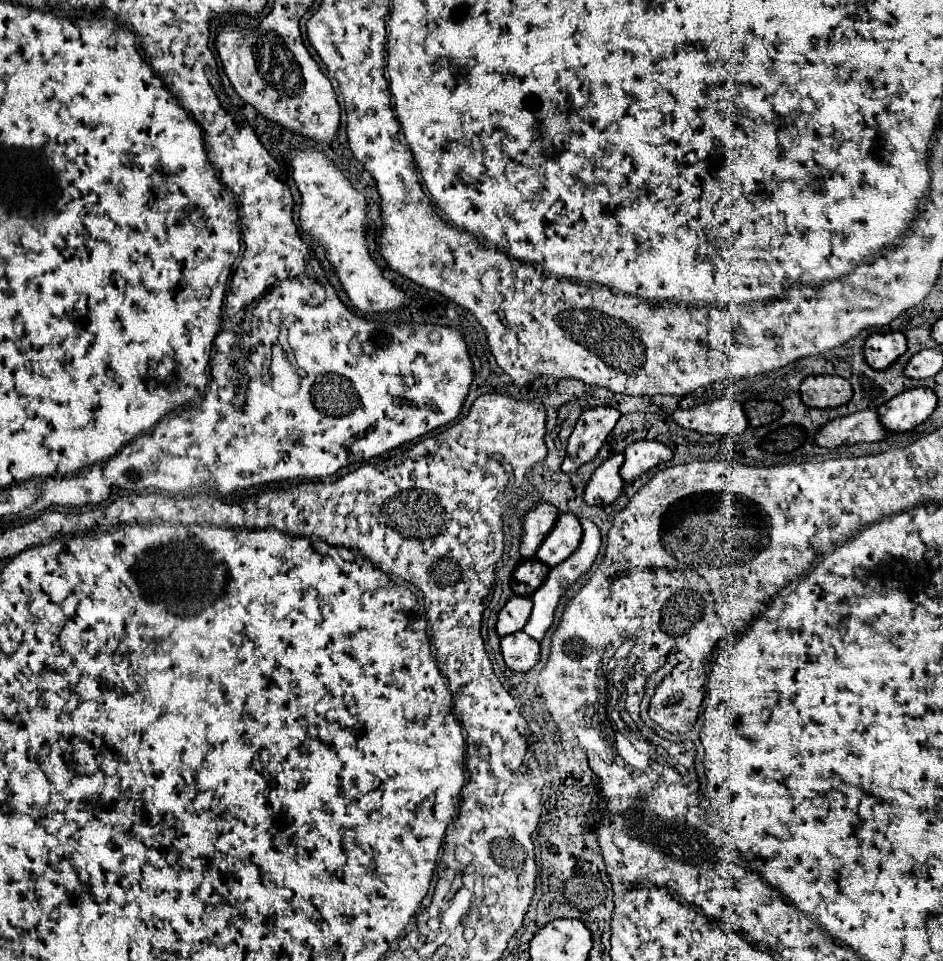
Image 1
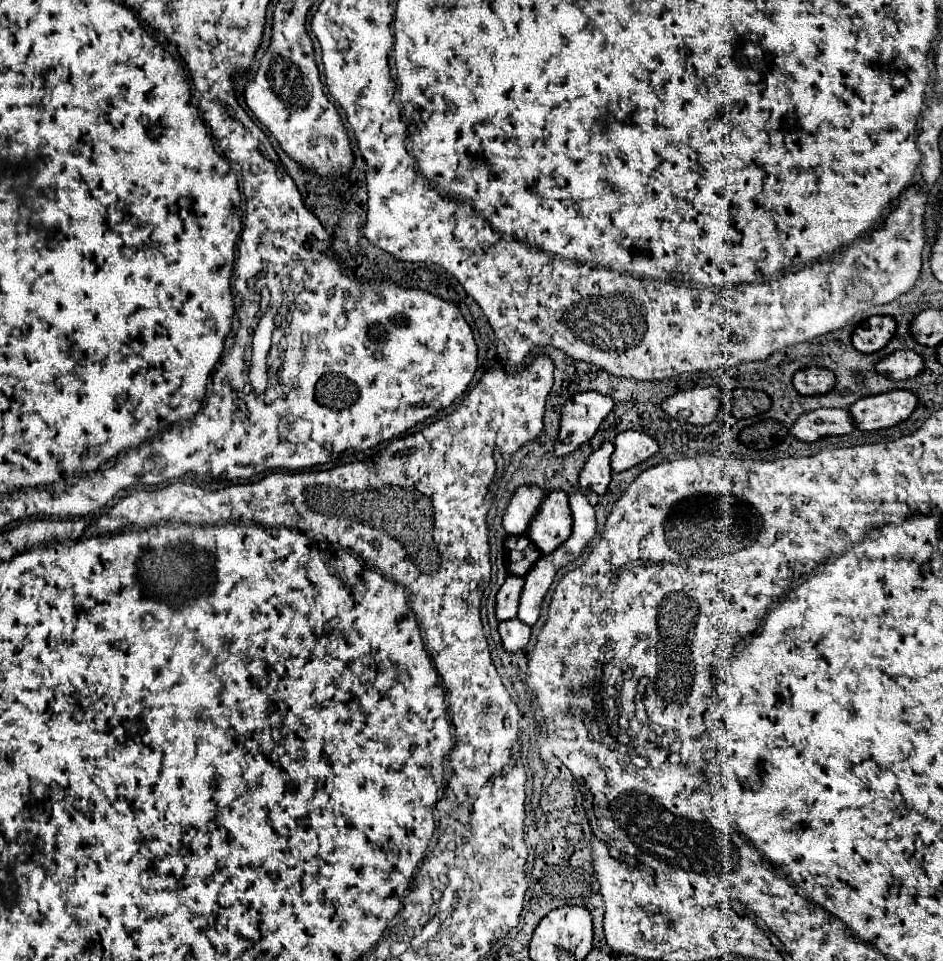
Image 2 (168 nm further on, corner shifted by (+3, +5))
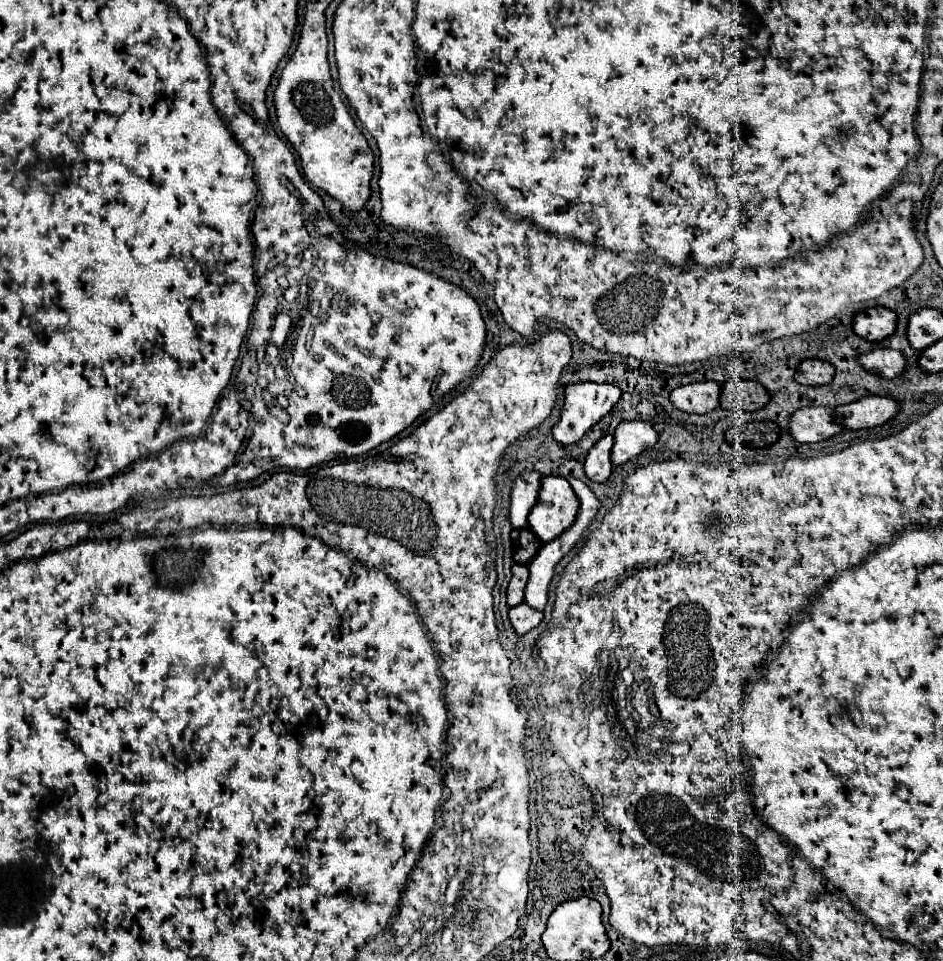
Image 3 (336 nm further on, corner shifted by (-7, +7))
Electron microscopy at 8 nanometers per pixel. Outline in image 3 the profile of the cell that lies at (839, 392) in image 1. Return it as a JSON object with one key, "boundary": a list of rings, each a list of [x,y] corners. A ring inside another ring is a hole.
{"boundary":[[[804,359],[798,369],[794,379],[802,385],[826,385],[834,377],[834,367],[828,361],[820,359]]]}

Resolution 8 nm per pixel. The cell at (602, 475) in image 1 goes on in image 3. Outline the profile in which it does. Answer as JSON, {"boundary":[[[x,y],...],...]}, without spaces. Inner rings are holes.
{"boundary":[[[608,435],[608,437],[602,437],[586,455],[586,461],[584,461],[584,473],[590,481],[596,481],[596,483],[604,483],[610,473],[612,473],[612,461],[610,461],[610,449],[612,449],[612,443],[614,443],[614,437]]]}

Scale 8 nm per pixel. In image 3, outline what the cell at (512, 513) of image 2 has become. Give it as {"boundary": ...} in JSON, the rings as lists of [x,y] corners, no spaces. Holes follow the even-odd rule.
{"boundary":[[[522,471],[512,485],[510,493],[510,523],[516,529],[526,527],[528,513],[538,499],[542,475],[538,471]]]}

